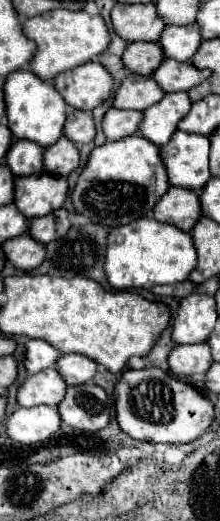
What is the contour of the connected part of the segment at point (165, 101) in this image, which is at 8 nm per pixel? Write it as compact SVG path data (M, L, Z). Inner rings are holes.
M185 91L167 93L159 103L143 111L141 135L151 139L155 145L165 145L173 133L177 131L177 123L187 115L191 109L191 99Z

